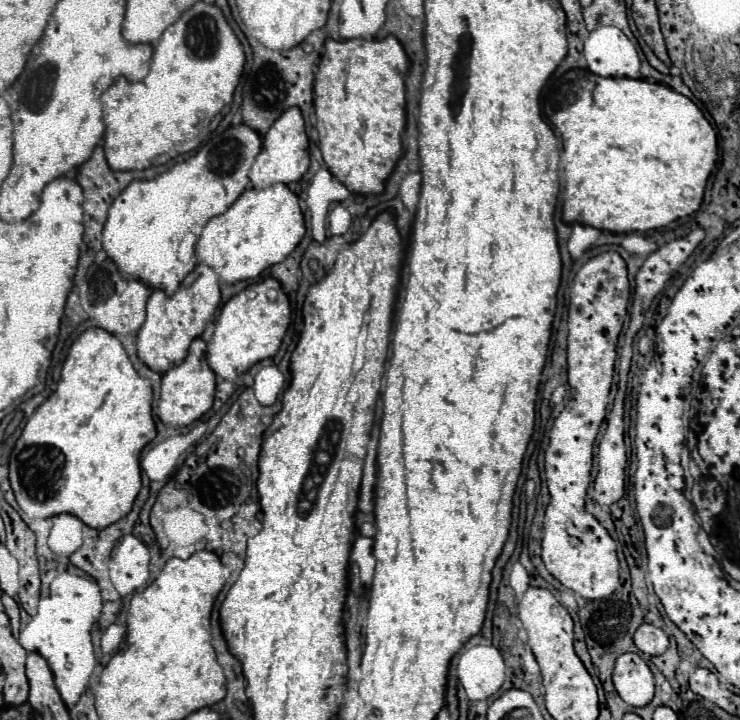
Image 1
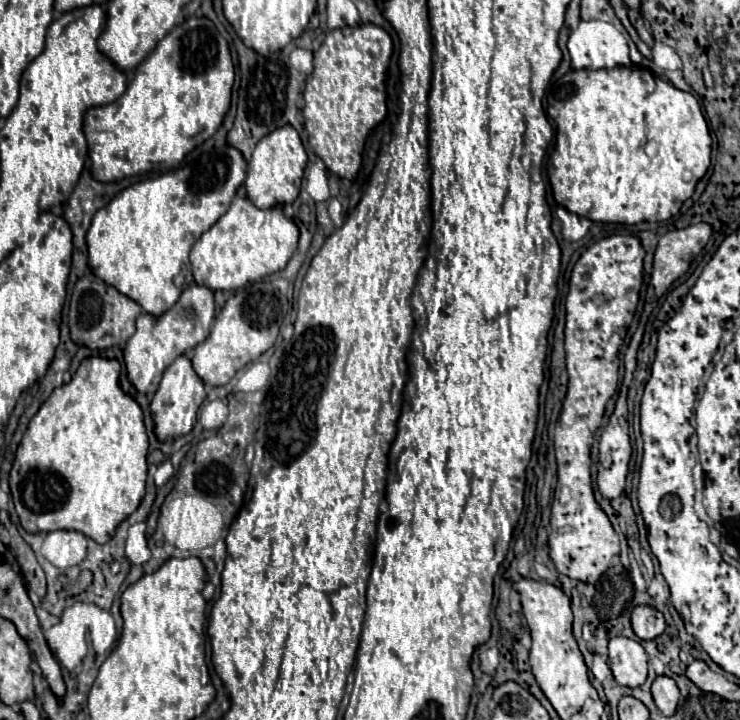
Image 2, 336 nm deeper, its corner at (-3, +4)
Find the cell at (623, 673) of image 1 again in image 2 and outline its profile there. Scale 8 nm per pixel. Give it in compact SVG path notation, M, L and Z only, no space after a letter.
M615 636L609 640L609 664L621 686L639 688L647 680L647 652L631 638Z

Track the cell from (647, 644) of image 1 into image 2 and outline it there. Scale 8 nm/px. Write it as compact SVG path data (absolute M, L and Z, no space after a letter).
M637 606L631 614L631 622L633 622L633 632L641 640L653 640L661 636L665 630L663 614L651 606Z

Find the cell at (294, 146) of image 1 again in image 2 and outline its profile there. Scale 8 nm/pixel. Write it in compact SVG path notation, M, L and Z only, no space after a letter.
M285 124L277 128L275 132L269 132L263 140L259 140L249 160L247 178L245 178L247 198L257 208L273 208L279 204L291 204L299 196L305 164L307 164L307 152L301 144L297 130L291 124Z

